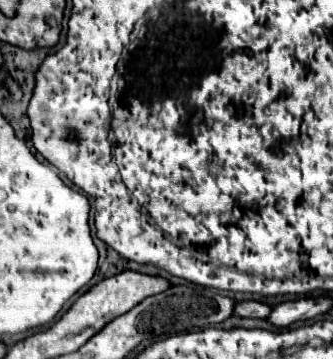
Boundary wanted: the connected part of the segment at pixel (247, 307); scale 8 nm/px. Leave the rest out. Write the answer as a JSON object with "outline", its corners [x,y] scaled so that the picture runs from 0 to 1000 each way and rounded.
{"outline":[[[748,833],[748,838],[724,838],[712,855],[706,855],[706,877],[718,883],[802,883],[808,872],[820,866],[814,850],[790,844],[790,838],[766,838],[766,833]]]}

